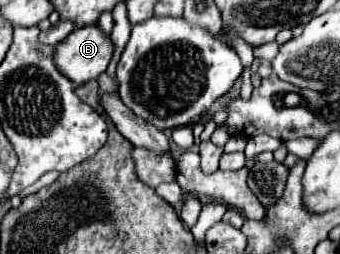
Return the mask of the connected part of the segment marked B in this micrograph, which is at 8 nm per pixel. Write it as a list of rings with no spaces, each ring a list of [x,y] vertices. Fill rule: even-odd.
[[[97,24],[75,28],[55,48],[55,64],[77,86],[97,80],[113,58],[113,40]]]

